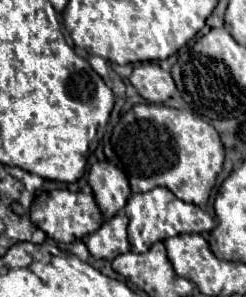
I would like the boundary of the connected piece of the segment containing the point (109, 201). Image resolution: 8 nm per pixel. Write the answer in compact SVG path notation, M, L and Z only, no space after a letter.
M112 162L92 164L88 182L106 220L116 216L116 212L120 212L126 205L130 196L130 184L124 172L118 170Z

